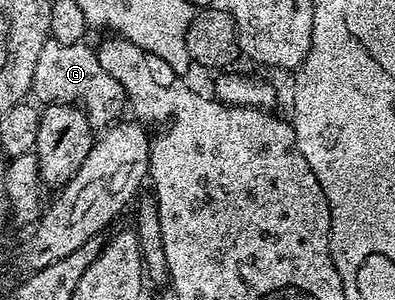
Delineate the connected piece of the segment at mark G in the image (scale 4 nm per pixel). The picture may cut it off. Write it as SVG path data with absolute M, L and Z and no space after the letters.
M54 41L45 43L39 61L35 61L31 95L41 105L76 101L94 129L105 129L122 118L121 110L124 112L127 107L125 90L111 73L107 73L107 69L103 69L103 65L99 65L96 50L87 44L85 41L73 45Z

